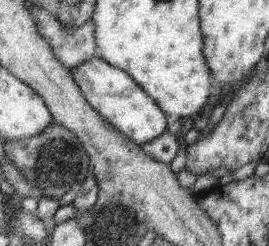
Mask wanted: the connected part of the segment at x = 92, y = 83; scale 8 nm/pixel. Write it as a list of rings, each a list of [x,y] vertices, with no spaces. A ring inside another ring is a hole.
[[[95,56],[69,70],[81,95],[102,117],[119,132],[128,136],[138,145],[156,139],[167,128],[167,114],[147,95],[128,72],[105,62]]]

